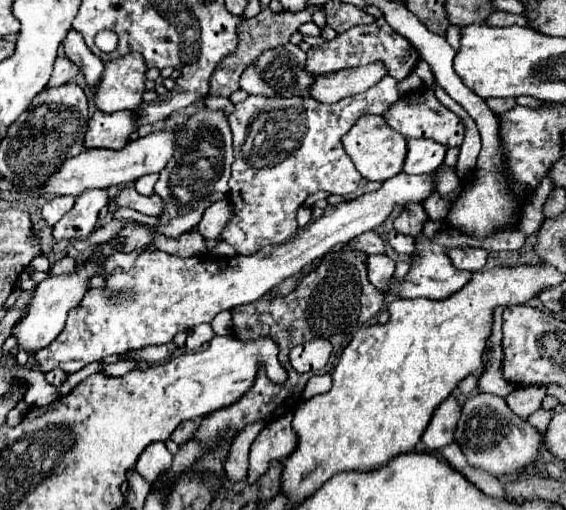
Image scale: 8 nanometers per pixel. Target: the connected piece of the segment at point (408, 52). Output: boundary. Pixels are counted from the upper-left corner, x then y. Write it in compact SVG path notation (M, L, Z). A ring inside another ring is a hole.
M384 18L374 20L372 24L354 26L342 34L338 34L334 40L328 40L320 46L314 46L306 52L306 70L310 70L312 76L322 76L328 72L344 70L344 68L356 68L366 66L372 62L382 62L388 70L388 76L396 80L404 80L420 62L418 50L410 46L410 42L404 36L398 36L390 26L384 22Z

